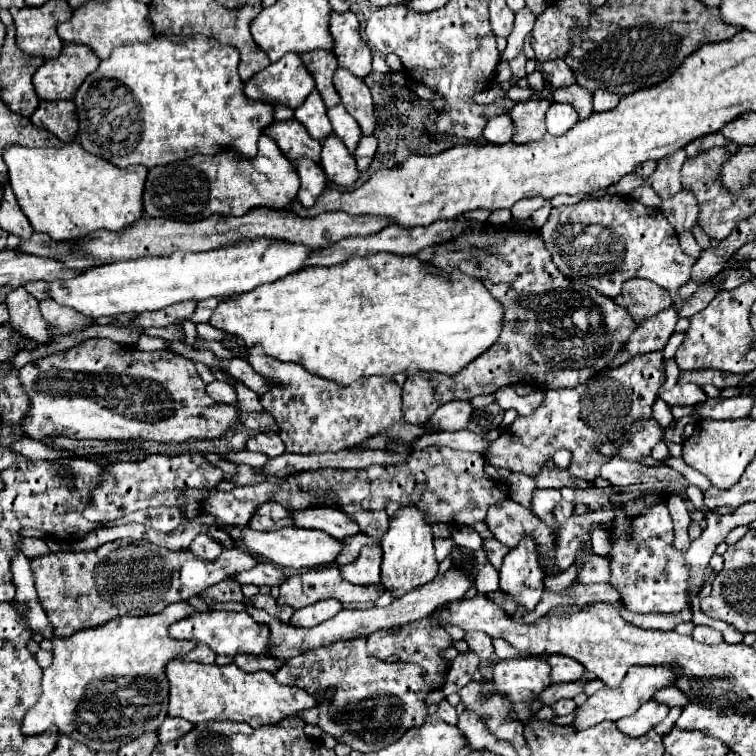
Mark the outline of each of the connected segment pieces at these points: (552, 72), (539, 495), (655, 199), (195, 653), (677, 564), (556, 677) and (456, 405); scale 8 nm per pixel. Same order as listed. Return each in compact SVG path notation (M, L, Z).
M556 60L556 62L544 62L542 64L542 74L544 78L550 82L552 88L562 88L562 86L570 86L574 84L574 74L572 70L566 66L564 60Z
M536 490L532 498L532 512L546 524L550 530L558 528L558 522L552 514L552 508L560 502L560 490Z
M641 186L633 191L630 196L636 201L648 206L650 208L659 208L662 201L655 191L648 186Z
M198 644L192 652L188 652L188 654L184 656L184 660L200 662L200 664L214 664L214 658L216 658L216 654L214 654L208 646L204 646L204 644Z
M664 500L644 508L638 518L626 518L620 514L608 528L612 552L610 560L610 586L620 594L622 604L638 614L680 612L690 604L690 564L684 552L674 548L674 526Z
M550 656L550 678L552 682L576 682L582 678L584 668L568 656Z
M454 400L454 402L440 406L440 410L436 410L436 414L432 414L432 418L426 422L426 426L432 426L434 432L456 432L456 430L466 428L470 414L472 414L470 402Z

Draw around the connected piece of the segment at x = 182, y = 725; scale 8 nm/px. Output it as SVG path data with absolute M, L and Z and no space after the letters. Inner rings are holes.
M166 718L164 724L158 728L158 742L170 742L178 740L184 734L188 734L194 728L192 722L182 720L182 718Z

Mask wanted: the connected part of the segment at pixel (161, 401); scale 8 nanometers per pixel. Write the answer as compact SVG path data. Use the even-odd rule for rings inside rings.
M88 338L80 344L76 344L74 348L66 350L66 352L60 352L60 354L52 354L52 356L44 356L44 358L38 358L36 362L30 362L26 364L24 368L18 370L20 374L20 384L24 386L24 392L28 394L28 400L30 400L30 408L28 408L28 418L24 418L24 434L36 438L36 440L42 440L44 436L68 436L68 438L78 438L78 440L84 440L84 438L98 438L98 440L128 440L128 438L144 438L144 440L154 440L154 442L188 442L192 438L216 438L216 436L222 436L224 432L232 430L238 422L238 412L228 406L228 404L218 404L216 400L212 400L208 394L206 394L206 384L202 382L202 378L198 376L196 368L194 368L194 362L180 356L180 354L174 354L174 352L168 352L168 350L158 350L158 352L140 352L138 348L134 346L122 346L122 344L116 344L112 340L106 340L106 338Z

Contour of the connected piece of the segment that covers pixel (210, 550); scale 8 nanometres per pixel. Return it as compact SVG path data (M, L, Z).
M198 534L194 538L194 542L190 544L190 550L198 556L198 558L204 558L204 560L214 560L220 556L222 548L220 548L220 542L212 540L208 534Z

